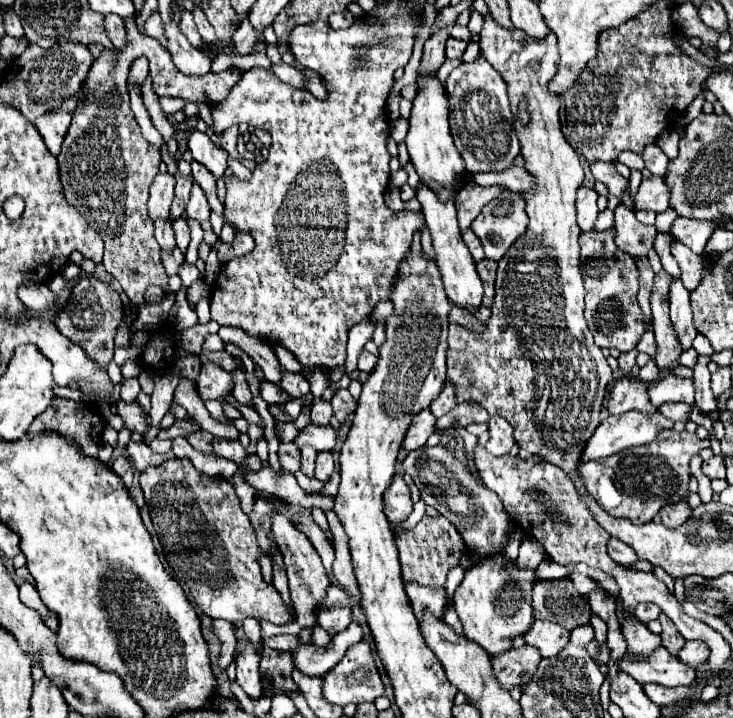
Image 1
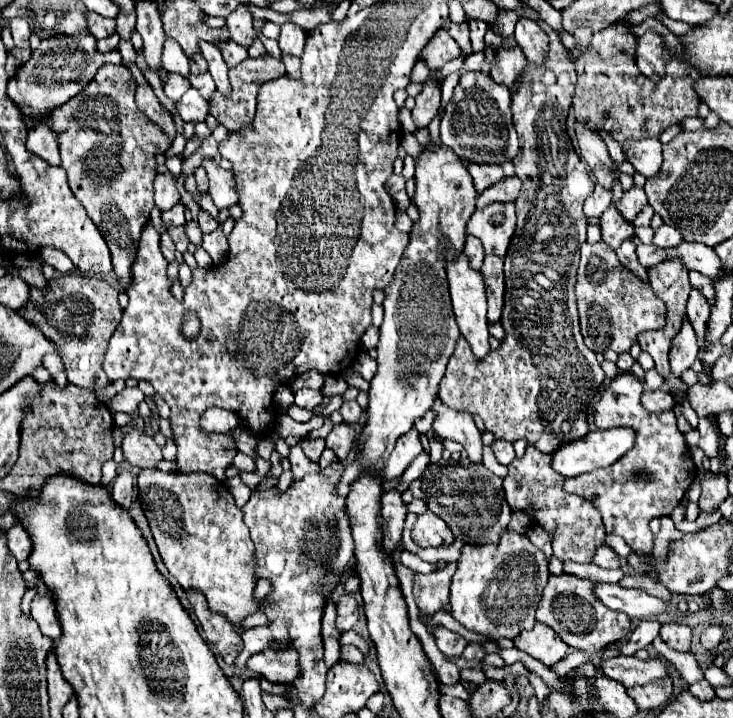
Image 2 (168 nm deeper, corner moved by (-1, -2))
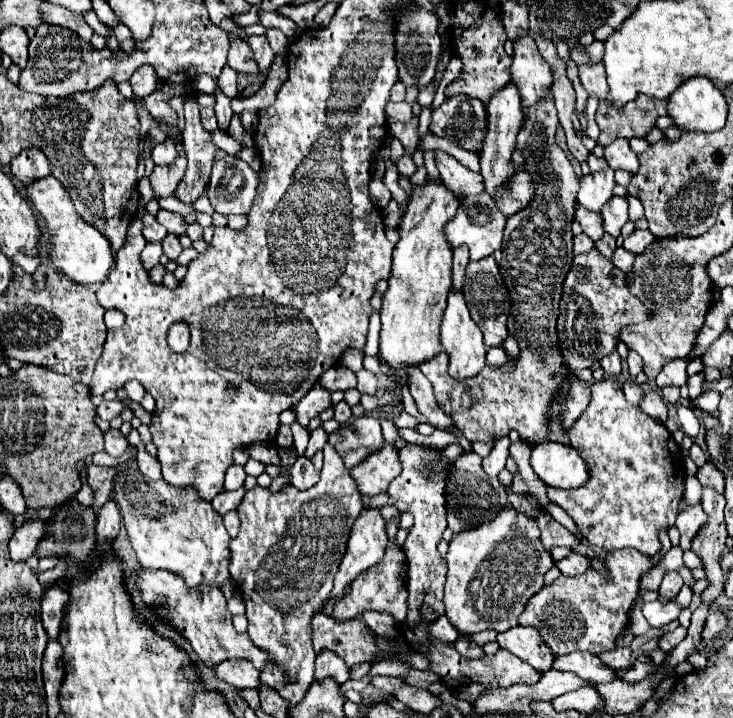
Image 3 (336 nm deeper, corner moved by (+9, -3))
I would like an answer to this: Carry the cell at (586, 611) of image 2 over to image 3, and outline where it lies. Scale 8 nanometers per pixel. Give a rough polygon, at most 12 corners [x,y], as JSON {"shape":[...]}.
{"shape":[[650,556],[560,576],[518,624],[554,654],[614,650]]}

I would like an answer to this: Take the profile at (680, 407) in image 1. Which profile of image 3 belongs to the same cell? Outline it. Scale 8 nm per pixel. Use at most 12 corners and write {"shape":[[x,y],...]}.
{"shape":[[636,382],[622,384],[626,400],[634,406],[640,404],[644,390]]}

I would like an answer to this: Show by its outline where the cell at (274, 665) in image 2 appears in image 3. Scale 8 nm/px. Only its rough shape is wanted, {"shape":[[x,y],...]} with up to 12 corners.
{"shape":[[224,660],[216,678],[232,688],[256,688],[260,672],[248,660]]}

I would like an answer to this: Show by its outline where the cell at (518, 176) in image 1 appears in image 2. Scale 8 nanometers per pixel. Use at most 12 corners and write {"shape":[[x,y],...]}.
{"shape":[[466,163],[476,191],[504,177],[500,165]]}

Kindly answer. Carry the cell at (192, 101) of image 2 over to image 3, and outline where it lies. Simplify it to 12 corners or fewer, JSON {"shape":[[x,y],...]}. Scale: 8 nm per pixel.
{"shape":[[202,108],[202,126],[214,132],[216,114],[214,108]]}

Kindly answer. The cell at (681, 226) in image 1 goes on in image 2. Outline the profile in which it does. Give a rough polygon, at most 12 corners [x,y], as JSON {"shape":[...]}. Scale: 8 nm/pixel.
{"shape":[[662,225],[654,231],[654,245],[668,249],[680,245],[676,227]]}

